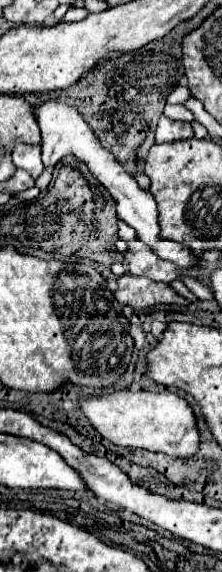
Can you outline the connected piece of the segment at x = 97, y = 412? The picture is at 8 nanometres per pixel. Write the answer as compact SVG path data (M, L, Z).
M115 389L105 395L79 397L89 423L109 441L123 447L161 451L171 457L191 457L199 449L199 433L189 403L175 393L151 393L133 389Z

